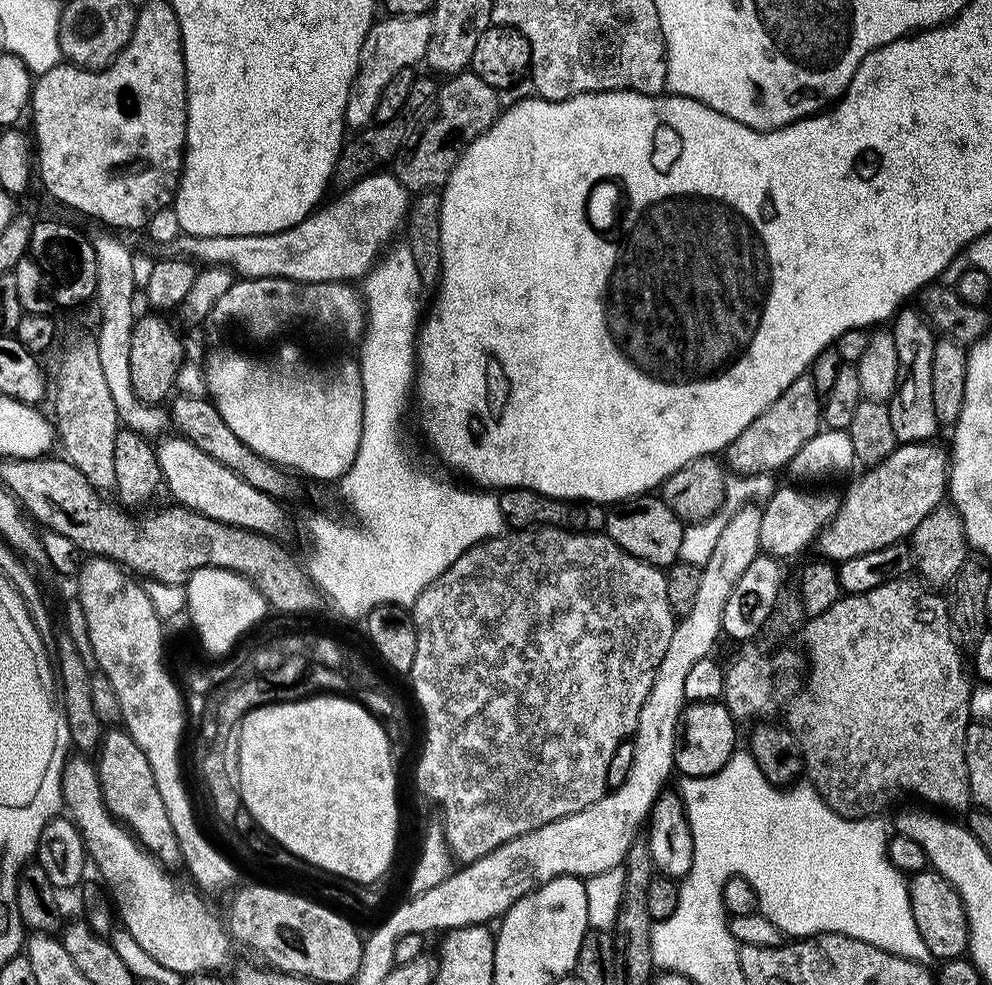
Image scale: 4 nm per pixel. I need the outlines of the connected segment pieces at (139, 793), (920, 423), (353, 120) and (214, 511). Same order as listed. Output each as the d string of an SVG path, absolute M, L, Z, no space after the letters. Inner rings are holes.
M109 727L100 739L94 763L104 805L108 807L109 814L116 817L161 864L179 865L182 857L178 838L174 834L174 828L170 826L162 794L158 794L158 784L154 782L154 772L150 770L146 754L142 754L142 746L138 746L138 742L134 742L132 735L123 727Z
M901 307L894 317L892 331L896 338L898 350L898 376L895 392L888 404L890 426L894 426L894 434L900 444L923 444L937 439L936 431L941 427L934 414L934 346L938 339L938 332L931 320L919 307Z
M425 13L412 16L392 14L382 21L379 19L373 23L360 47L359 66L347 94L345 123L351 129L360 130L373 123L378 98L381 97L386 83L390 82L398 70L415 67L416 62L418 64L423 61L431 30L431 17Z
M183 436L163 437L155 447L161 477L179 505L220 523L246 528L257 534L280 538L286 528L286 514L277 497L250 484Z

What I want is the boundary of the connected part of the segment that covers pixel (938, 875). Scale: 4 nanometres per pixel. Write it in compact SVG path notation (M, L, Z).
M925 870L917 872L908 880L908 893L910 894L910 906L914 914L914 922L918 926L918 934L922 934L922 942L926 942L926 950L929 957L937 962L945 962L956 957L963 957L968 951L968 915L964 913L964 904L960 901L960 895L956 888L941 872Z

